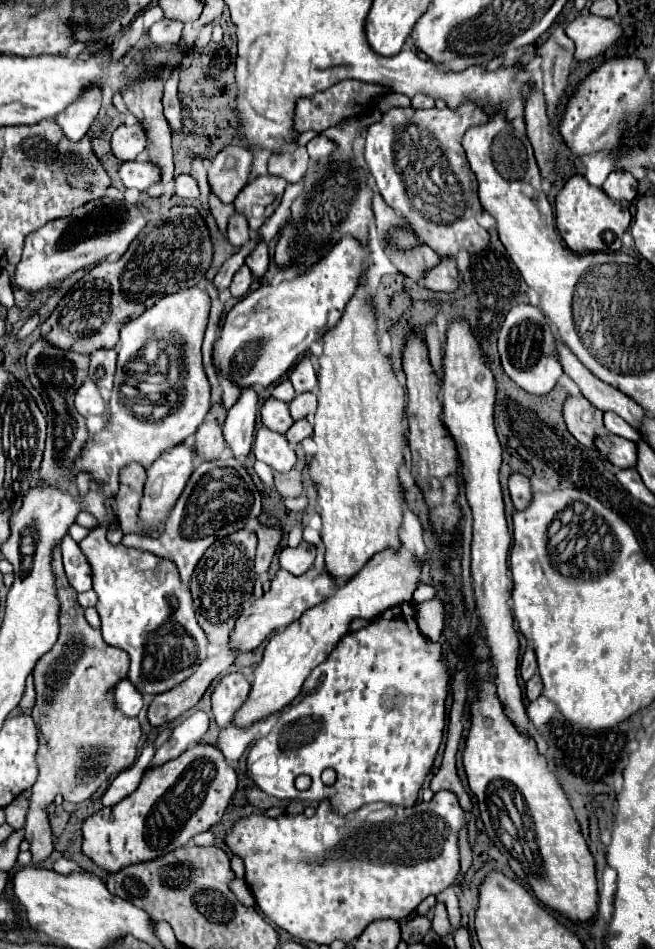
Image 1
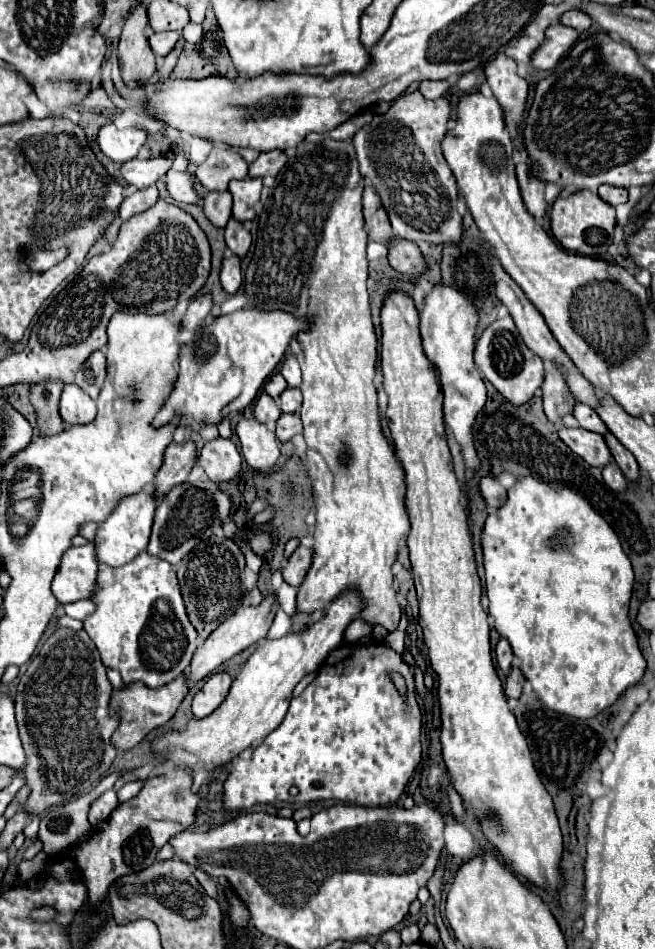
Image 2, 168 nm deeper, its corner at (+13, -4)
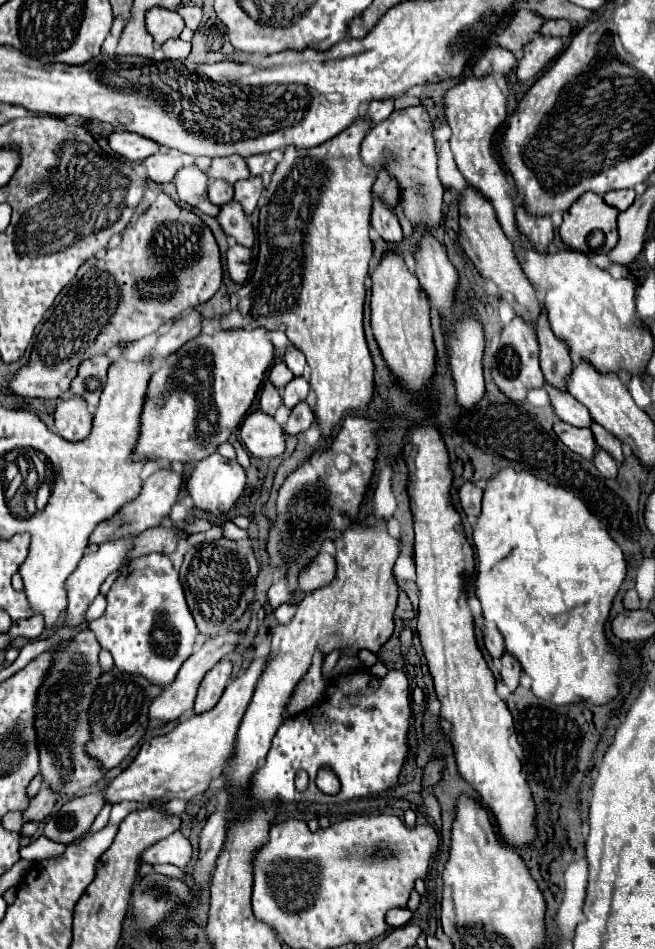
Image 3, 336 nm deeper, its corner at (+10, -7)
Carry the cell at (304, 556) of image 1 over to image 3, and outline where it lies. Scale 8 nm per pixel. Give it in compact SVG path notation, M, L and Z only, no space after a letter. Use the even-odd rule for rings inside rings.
M320 552L320 556L300 574L300 590L314 592L318 588L328 586L336 576L336 560L334 556Z

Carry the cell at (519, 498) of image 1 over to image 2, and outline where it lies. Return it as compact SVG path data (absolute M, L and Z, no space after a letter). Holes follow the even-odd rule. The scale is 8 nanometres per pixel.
M483 477L479 489L487 501L487 507L499 509L507 501L507 489L495 477Z

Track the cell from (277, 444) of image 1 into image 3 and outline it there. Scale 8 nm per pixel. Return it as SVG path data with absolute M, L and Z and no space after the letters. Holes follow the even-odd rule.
M262 410L250 412L242 426L240 426L240 438L246 450L256 458L276 458L284 452L286 440L282 426Z

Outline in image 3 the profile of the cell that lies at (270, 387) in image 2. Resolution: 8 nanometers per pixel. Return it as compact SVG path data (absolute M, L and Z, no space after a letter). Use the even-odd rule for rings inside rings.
M276 362L276 364L272 366L268 378L276 384L276 388L282 388L284 384L288 384L288 382L294 378L294 374L288 370L288 366L286 366L284 362Z

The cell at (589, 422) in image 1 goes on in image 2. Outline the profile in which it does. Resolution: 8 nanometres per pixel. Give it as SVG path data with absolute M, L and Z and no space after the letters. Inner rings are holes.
M545 365L545 383L541 389L545 415L551 423L559 423L565 415L573 415L575 399L569 393L559 369L553 369L553 365Z

